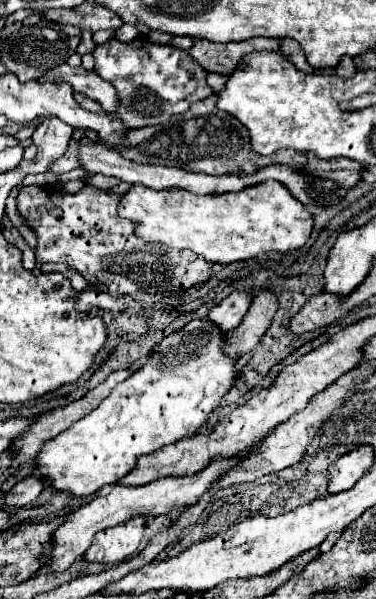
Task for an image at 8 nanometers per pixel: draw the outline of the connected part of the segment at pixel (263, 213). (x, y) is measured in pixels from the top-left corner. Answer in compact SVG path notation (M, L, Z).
M266 181L244 193L228 193L228 197L196 197L182 189L154 191L134 185L124 195L118 213L136 221L136 233L144 241L190 249L210 263L222 265L258 259L268 251L288 255L304 247L314 229L314 217L278 181Z

